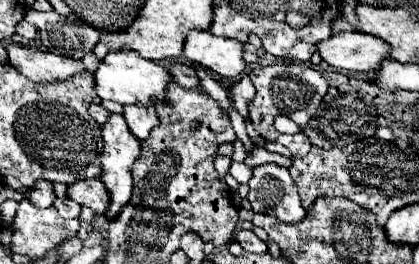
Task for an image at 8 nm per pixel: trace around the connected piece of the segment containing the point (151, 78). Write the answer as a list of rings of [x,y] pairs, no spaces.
[[[109,52],[95,70],[95,94],[101,100],[113,100],[119,104],[147,104],[149,100],[163,102],[171,76],[157,62],[143,60],[137,52]]]

